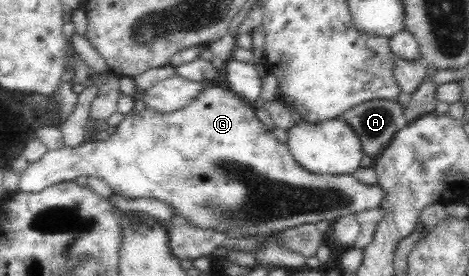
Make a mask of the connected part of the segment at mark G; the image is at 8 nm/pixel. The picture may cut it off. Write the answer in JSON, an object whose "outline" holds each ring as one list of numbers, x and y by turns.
{"outline":[[219,85,200,93,198,99,188,107,180,111,176,109,168,115,147,108,136,115,131,112,117,126,115,134,106,140,86,141,78,147,65,145,62,149,47,150,42,159,29,162,28,167,19,174,17,192,40,193,42,189,56,183,73,181,80,175,100,177,112,187,114,194,130,200,156,197,189,223,234,238,268,235,304,223,332,223,345,216,375,209,382,201,377,183,360,183,352,174,320,175,302,169,293,160,287,145,276,140,272,131,264,129,262,122,254,115,252,103]]}

